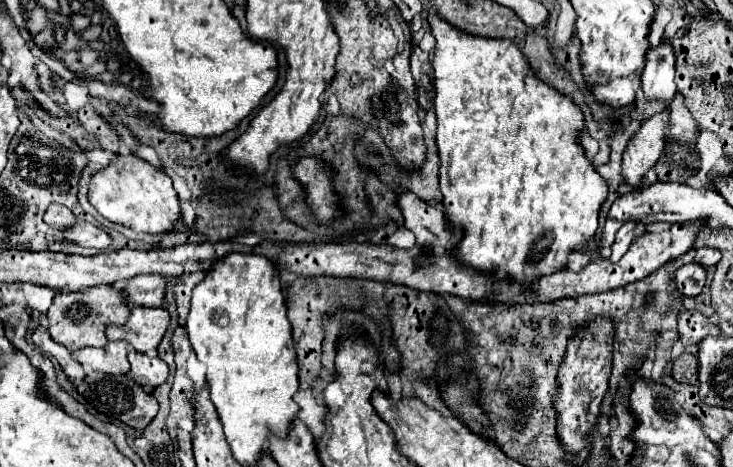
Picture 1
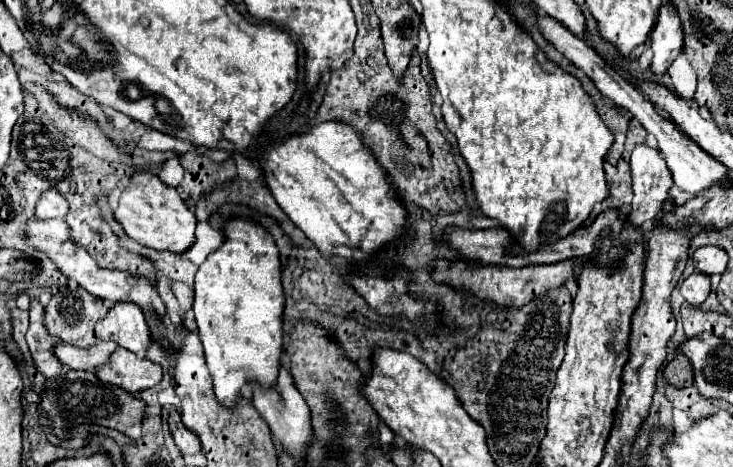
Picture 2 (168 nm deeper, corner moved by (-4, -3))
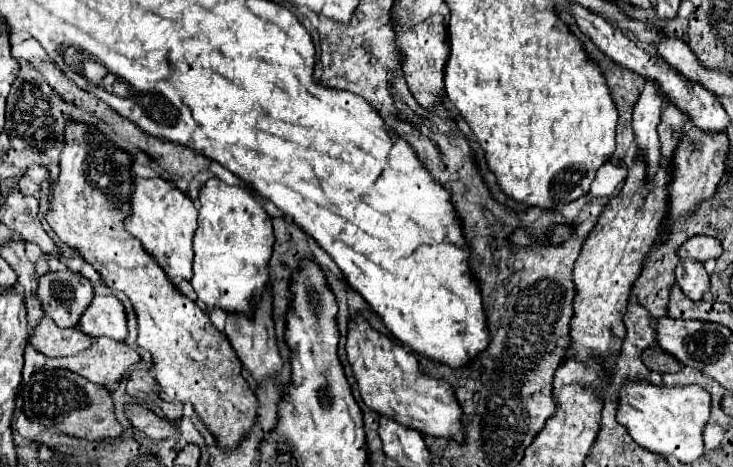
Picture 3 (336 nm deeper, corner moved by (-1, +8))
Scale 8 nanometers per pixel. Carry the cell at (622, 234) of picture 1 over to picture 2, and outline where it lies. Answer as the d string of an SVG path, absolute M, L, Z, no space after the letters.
M638 145L632 151L630 157L630 169L632 169L632 191L634 191L634 199L630 205L630 215L628 215L628 223L636 229L644 227L646 223L654 221L658 217L658 213L662 211L666 199L670 199L670 187L674 185L672 175L666 167L666 161L662 159L658 149L652 149L648 145Z

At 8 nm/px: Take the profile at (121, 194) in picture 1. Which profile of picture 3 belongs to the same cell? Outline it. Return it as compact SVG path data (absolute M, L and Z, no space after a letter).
M159 176L149 180L135 178L135 192L131 192L131 216L125 222L127 232L155 256L169 280L191 280L191 240L197 228L197 208L179 188Z

